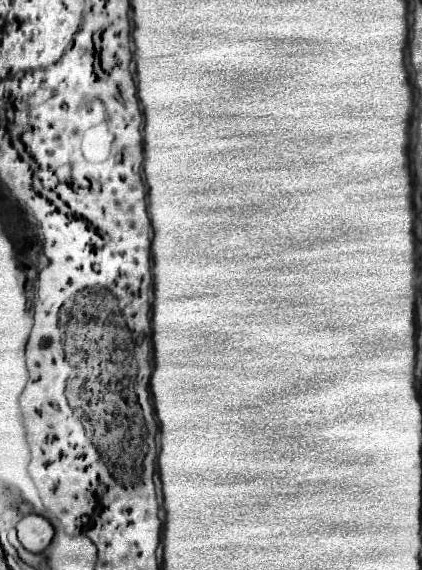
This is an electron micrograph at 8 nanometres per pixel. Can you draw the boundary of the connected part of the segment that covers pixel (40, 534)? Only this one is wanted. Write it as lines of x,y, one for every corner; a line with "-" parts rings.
38,514
24,516
18,522
16,530
18,530
20,544
30,552
44,552
54,536
52,524
44,516
38,516

